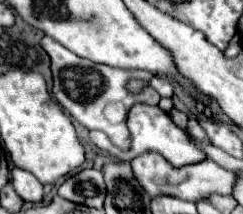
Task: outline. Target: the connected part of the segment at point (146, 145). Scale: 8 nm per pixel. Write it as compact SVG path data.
M135 104L131 110L129 110L129 118L127 118L127 124L129 124L129 132L131 132L131 150L129 152L123 152L119 148L115 148L107 138L103 138L101 132L89 132L89 138L91 142L101 148L101 150L107 150L111 156L115 156L117 160L133 160L145 152L157 152L161 154L167 162L171 162L173 166L189 166L189 164L197 164L199 160L205 160L207 154L191 142L189 134L185 130L181 130L173 120L171 116L161 110L159 106L149 106L149 104Z

